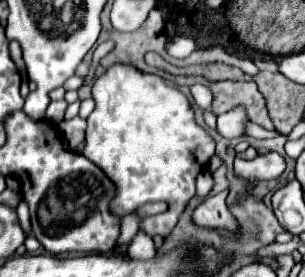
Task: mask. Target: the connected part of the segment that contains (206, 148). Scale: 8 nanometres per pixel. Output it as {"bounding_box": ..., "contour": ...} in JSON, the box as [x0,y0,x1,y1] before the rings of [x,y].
{"bounding_box":[83,63,215,235],"contour":[[[117,63],[111,65],[93,85],[95,109],[87,117],[87,139],[83,155],[99,165],[109,179],[117,185],[117,197],[113,199],[113,211],[117,215],[127,215],[151,201],[167,201],[169,209],[163,217],[143,219],[141,229],[149,235],[169,235],[179,221],[187,201],[195,195],[195,177],[207,165],[207,161],[215,155],[213,137],[195,121],[195,111],[189,99],[175,87],[169,85],[163,77],[153,73],[143,73],[135,65]]]}

